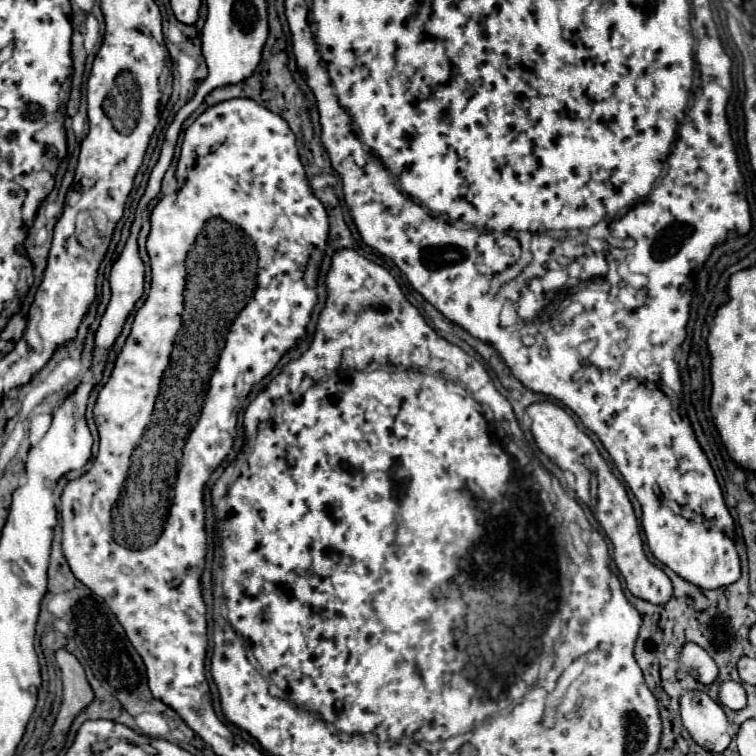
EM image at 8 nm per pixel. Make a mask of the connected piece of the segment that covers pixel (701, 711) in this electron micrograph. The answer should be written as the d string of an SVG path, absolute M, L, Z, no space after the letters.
M688 691L680 699L682 723L692 739L710 753L722 753L732 737L724 709L702 691Z

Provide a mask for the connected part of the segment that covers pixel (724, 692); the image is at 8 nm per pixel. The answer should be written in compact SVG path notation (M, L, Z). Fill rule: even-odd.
M726 681L720 685L720 703L728 709L744 709L746 707L746 691L736 681Z

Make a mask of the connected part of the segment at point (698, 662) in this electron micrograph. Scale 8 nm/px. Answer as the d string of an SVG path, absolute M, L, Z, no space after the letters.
M686 643L682 647L682 653L680 653L680 661L684 665L684 669L700 683L704 685L710 685L716 677L718 677L718 667L714 663L714 659L698 645L694 643Z

